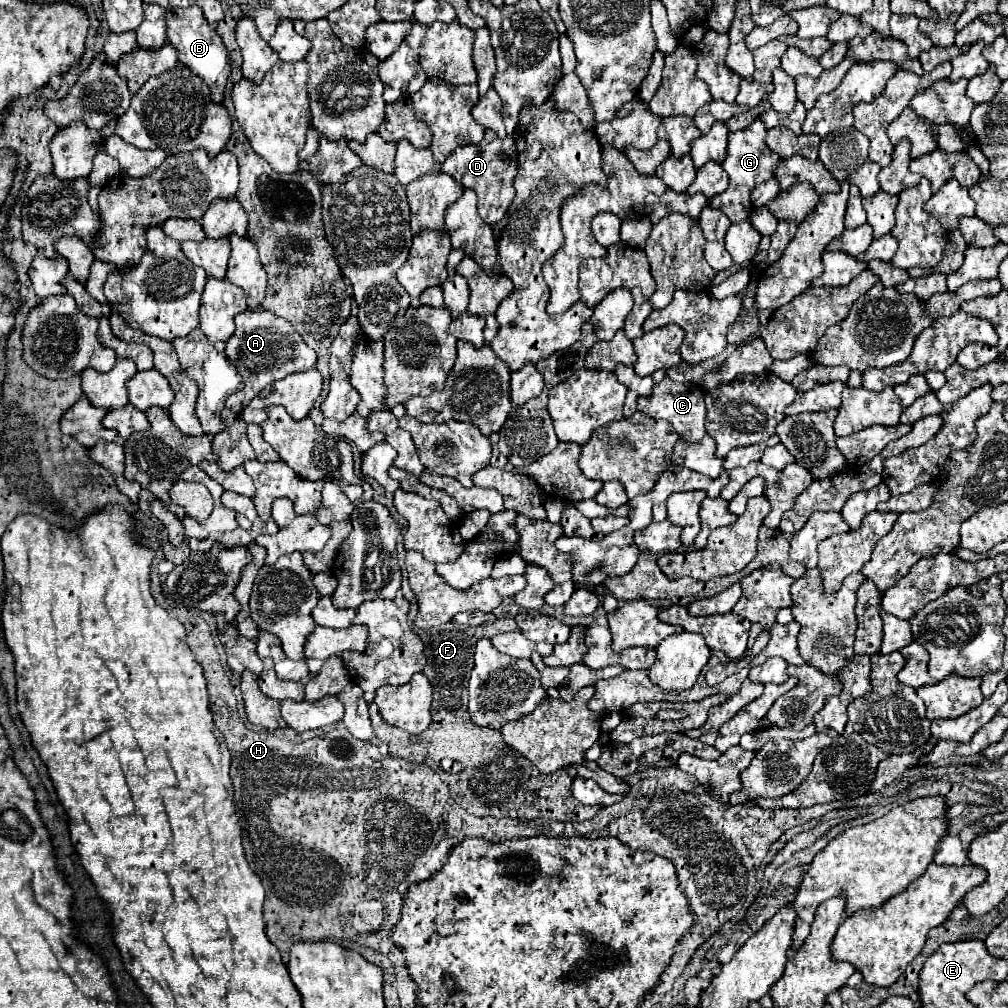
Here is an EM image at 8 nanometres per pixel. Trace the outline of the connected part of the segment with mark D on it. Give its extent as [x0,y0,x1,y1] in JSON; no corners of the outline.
[441,130,517,224]

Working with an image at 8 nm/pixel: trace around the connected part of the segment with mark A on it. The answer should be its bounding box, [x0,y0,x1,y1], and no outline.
[225,310,317,412]

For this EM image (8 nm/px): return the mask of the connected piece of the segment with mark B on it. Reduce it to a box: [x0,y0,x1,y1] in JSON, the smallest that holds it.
[167,4,231,104]

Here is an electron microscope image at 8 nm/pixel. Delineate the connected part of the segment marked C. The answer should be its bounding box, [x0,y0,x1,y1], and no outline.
[637,378,705,440]

